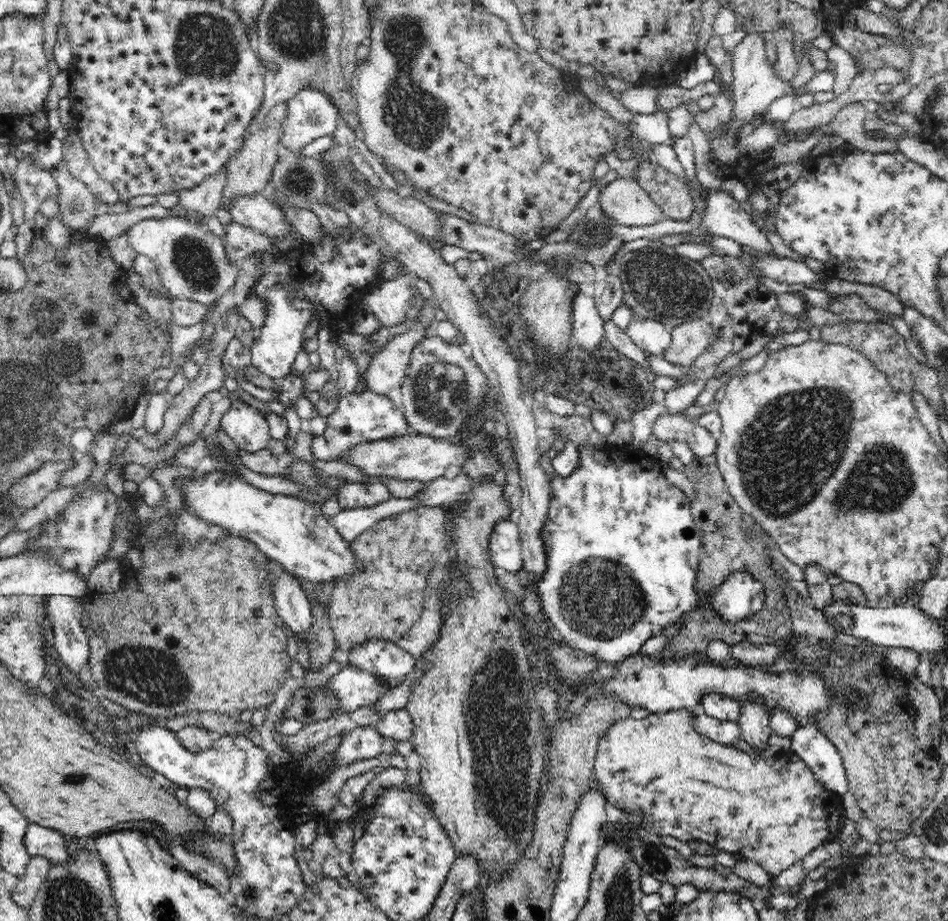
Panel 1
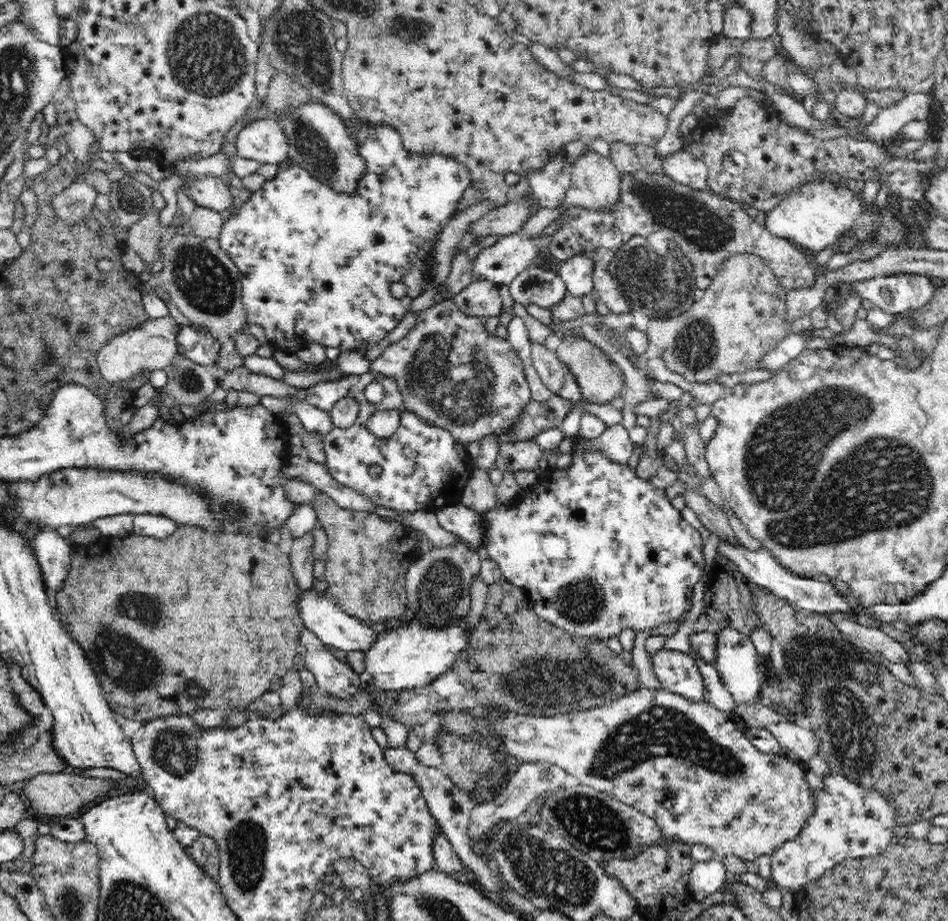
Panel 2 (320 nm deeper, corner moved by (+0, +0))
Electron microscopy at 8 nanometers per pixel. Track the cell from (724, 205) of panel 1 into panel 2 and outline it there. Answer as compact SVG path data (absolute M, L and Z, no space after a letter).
M686 148L677 153L672 153L666 158L661 158L662 167L665 175L672 180L697 190L709 190L708 178L709 171L706 164L703 164L695 153Z

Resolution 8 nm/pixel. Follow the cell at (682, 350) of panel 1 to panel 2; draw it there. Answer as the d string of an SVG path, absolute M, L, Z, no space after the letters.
M749 253L732 255L722 263L720 272L713 278L710 286L702 291L701 298L695 303L692 303L692 306L688 310L669 319L651 319L647 327L644 328L644 331L647 334L649 342L652 342L652 344L660 350L659 356L672 372L677 372L690 383L710 383L716 381L717 376L720 376L720 374L742 374L748 372L748 370L758 370L758 368L762 368L762 361L760 360L762 360L768 352L772 352L772 350L778 346L780 340L784 340L788 334L792 333L790 321L786 321L786 294L786 289L782 287L782 283L780 283L778 277L774 275L774 271L770 269L768 263L766 263L761 256L750 255Z

